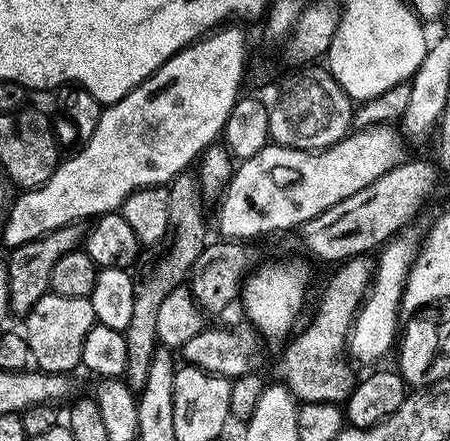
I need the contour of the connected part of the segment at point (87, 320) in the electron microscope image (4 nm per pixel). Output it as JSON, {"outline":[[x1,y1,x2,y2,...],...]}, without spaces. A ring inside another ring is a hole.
{"outline":[[53,293,40,297,40,301,36,301,36,305,32,305,32,309,24,317,24,334,33,366,53,375,73,372,73,367,81,368,84,337,88,337,88,329,92,329,95,322,94,310,89,299,60,297]]}

